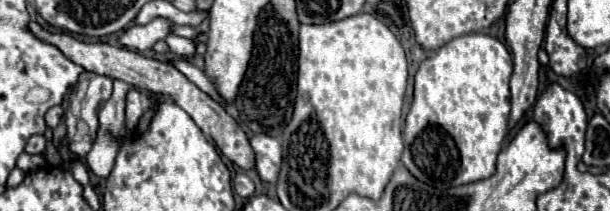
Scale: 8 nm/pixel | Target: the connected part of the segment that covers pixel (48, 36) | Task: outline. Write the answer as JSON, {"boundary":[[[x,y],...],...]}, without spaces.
{"boundary":[[[29,22],[29,32],[47,42],[47,44],[53,44],[57,46],[71,62],[79,64],[81,68],[89,70],[89,72],[95,72],[95,74],[105,74],[109,78],[119,78],[119,80],[125,80],[129,82],[133,88],[139,88],[139,90],[149,90],[149,92],[155,92],[155,94],[161,94],[165,98],[171,98],[177,106],[181,106],[191,118],[193,122],[203,130],[205,136],[209,136],[215,146],[231,160],[235,162],[237,166],[245,168],[245,170],[251,170],[253,168],[253,148],[245,136],[245,132],[241,130],[241,126],[237,124],[237,120],[233,120],[223,106],[219,106],[215,100],[211,100],[203,90],[199,90],[193,82],[189,82],[179,70],[175,70],[171,64],[165,64],[165,62],[159,62],[155,58],[149,58],[145,54],[139,54],[139,52],[133,52],[133,50],[127,50],[127,48],[121,48],[121,46],[111,46],[111,44],[103,44],[103,42],[83,42],[83,40],[77,40],[73,38],[71,34],[65,34],[65,32],[59,32],[59,34],[53,34],[53,32],[47,32],[43,30],[37,22]]]}

